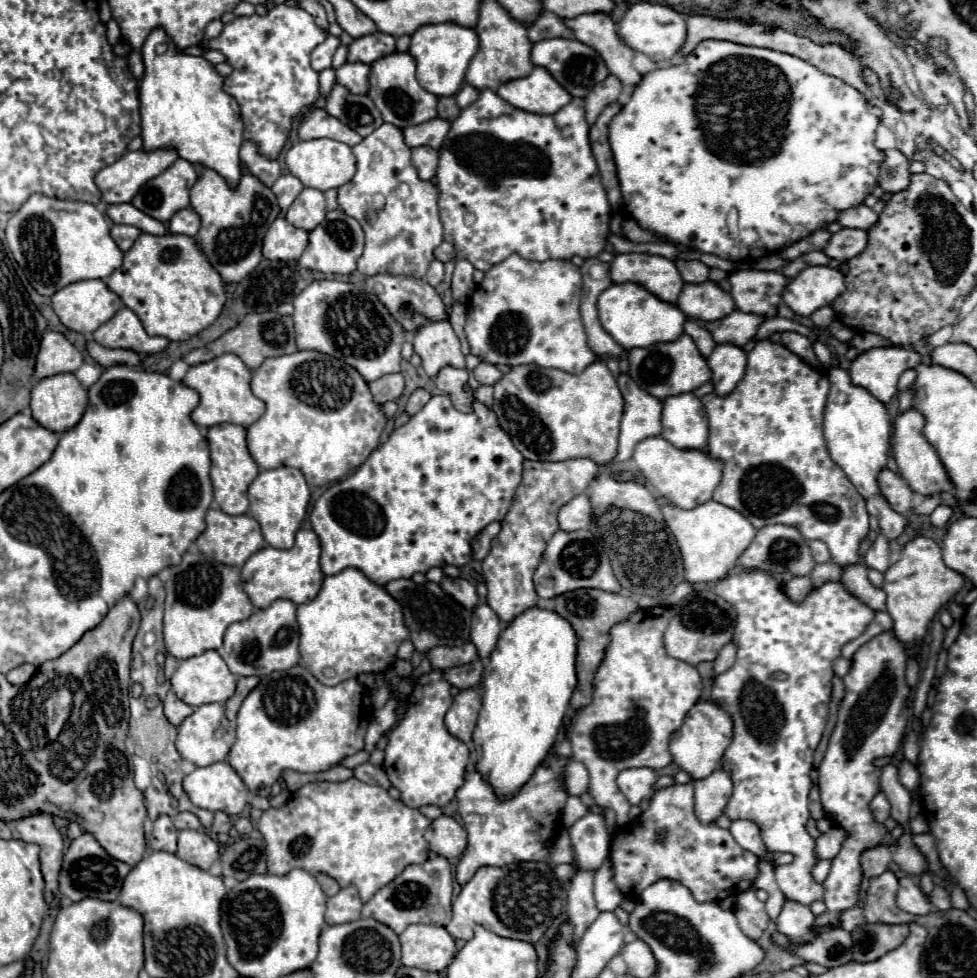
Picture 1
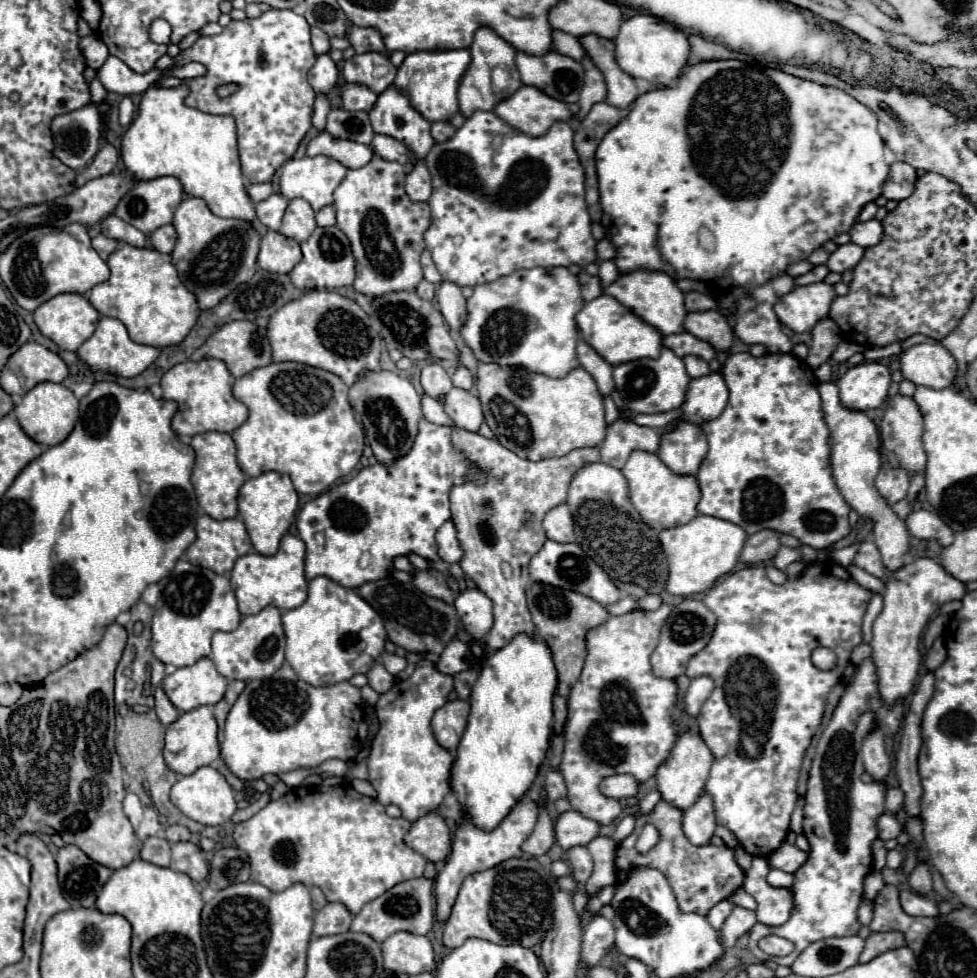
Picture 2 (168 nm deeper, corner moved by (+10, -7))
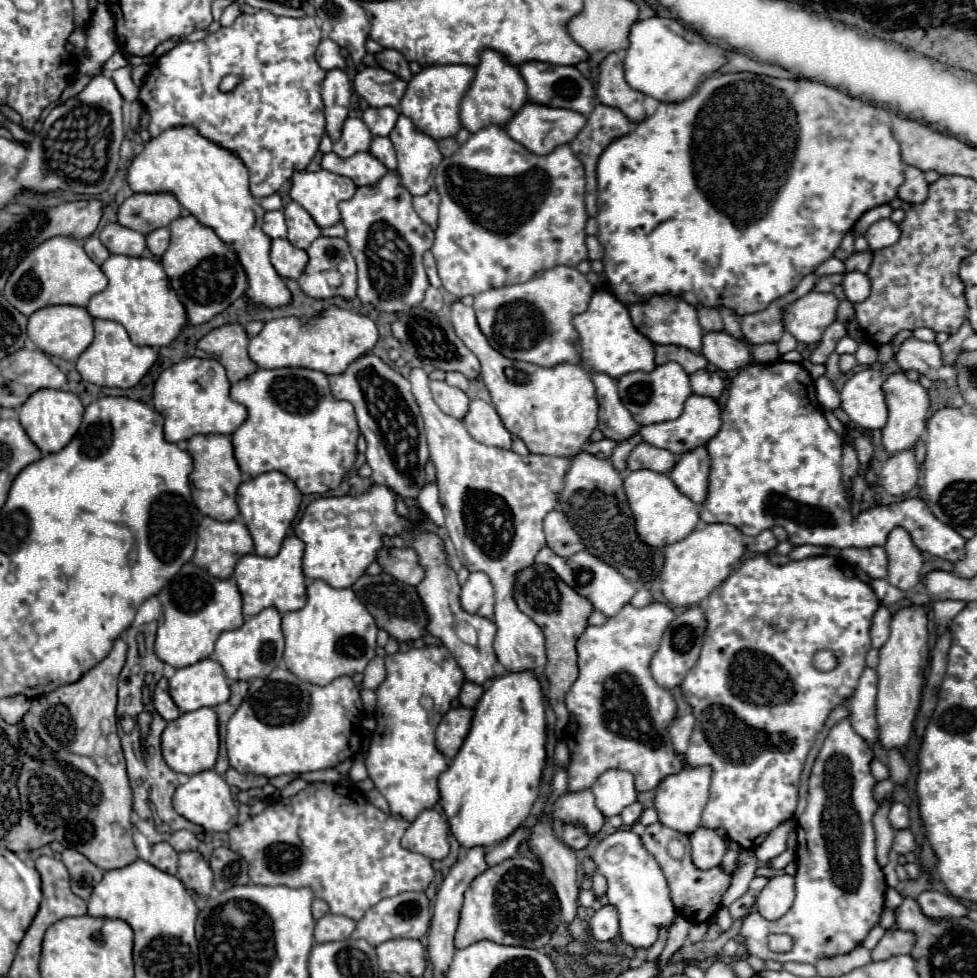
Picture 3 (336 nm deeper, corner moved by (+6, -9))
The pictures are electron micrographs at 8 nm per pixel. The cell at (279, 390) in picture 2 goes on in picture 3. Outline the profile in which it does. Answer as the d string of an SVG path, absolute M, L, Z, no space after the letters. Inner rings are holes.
M278 368L278 370L258 370L244 380L236 382L230 390L230 398L244 404L248 408L246 422L232 434L234 456L240 470L254 478L262 472L278 470L294 484L302 494L324 494L328 490L336 490L346 474L352 470L358 456L358 422L350 402L336 400L332 396L328 376L324 372L308 370L308 368Z

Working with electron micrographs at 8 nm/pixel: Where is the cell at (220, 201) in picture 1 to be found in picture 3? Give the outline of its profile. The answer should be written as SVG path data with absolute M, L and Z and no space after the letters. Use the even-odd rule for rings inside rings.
M180 216L170 224L170 232L170 246L162 256L164 270L188 312L188 322L204 324L226 310L236 298L246 292L246 272L242 264L238 264L238 254L226 242L218 240L212 228L206 228L206 224L198 224L196 216Z

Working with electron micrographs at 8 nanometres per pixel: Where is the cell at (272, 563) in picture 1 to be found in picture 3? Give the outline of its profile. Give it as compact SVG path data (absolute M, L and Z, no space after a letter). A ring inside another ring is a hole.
M288 536L282 544L282 550L274 558L264 558L258 554L246 554L238 560L234 570L234 580L242 594L246 616L256 616L268 606L274 606L278 612L300 610L306 604L306 578L302 572L304 544L296 536Z

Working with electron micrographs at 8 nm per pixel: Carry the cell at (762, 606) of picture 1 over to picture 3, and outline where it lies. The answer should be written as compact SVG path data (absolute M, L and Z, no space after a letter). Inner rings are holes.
M762 554L746 560L710 594L704 646L698 664L682 682L682 696L696 716L686 762L712 766L710 800L702 814L702 826L724 828L730 840L746 850L756 850L778 824L794 816L800 774L816 728L822 728L828 714L852 696L866 668L866 652L872 648L868 630L878 606L874 590L858 580L852 566L840 556L814 556L776 566ZM816 650L832 650L840 660L838 666L832 672L816 670L812 666Z

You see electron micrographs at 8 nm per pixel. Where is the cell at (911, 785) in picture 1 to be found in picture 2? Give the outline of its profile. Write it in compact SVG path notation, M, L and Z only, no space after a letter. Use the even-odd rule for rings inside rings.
M888 788L888 792L886 792L886 810L896 814L902 808L902 804L904 804L902 790L900 788Z

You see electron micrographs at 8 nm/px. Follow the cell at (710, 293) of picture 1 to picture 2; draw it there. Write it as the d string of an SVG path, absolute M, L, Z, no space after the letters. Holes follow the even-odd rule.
M716 310L690 312L686 316L684 326L686 326L686 332L708 342L716 352L728 352L732 348L734 332L728 326L726 318Z

